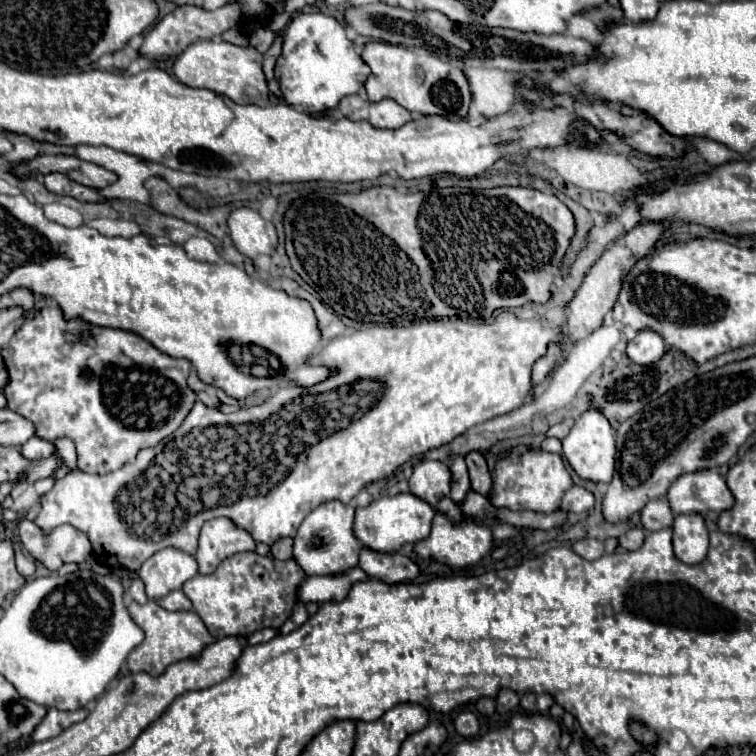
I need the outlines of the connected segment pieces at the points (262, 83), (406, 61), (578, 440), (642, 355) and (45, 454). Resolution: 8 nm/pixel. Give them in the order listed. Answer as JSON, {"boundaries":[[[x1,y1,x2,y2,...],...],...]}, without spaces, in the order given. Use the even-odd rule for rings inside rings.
{"boundaries":[[[197,40,187,50,183,50,173,62,173,76,193,88,207,88,217,94,231,98,233,102,255,102,269,104,269,88,263,74,263,56,253,48,235,46,229,42,213,42,213,40]],[[369,42,363,48,363,60,371,68,371,74,365,82,365,92,369,102,381,102,383,98,391,98,399,102,403,108,407,108,413,114,423,114,423,116,443,116,451,120,467,118,469,116,469,106,471,106,471,94,467,80,461,72,461,68,455,68,453,64,437,58,425,48,409,48,409,46,399,46,399,44,389,44,389,42]],[[587,410,563,438,563,454,573,470,591,482,611,482,615,472,615,432,601,410]],[[641,330,627,346,627,356,635,364,655,364,665,354,665,340,655,330]],[[33,436,29,442,23,444,23,456,31,458,31,460,41,460,41,458,49,458,51,454,55,454,55,444,49,440,43,440,39,436]]]}

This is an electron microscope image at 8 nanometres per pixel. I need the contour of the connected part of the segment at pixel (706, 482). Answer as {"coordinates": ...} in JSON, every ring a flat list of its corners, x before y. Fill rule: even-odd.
{"coordinates":[[715,470,681,474,671,484,667,500,675,514,703,514,709,510,723,512,735,502,725,480]]}

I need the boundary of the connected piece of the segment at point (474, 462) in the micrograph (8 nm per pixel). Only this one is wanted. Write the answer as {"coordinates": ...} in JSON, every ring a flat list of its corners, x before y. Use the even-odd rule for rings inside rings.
{"coordinates":[[469,452,465,456,465,462,467,462,467,468,469,468,469,480,471,480,471,488,483,496,489,494,491,490,491,484,493,484,493,478,491,478,491,472,487,468,487,462,483,458,481,452]]}

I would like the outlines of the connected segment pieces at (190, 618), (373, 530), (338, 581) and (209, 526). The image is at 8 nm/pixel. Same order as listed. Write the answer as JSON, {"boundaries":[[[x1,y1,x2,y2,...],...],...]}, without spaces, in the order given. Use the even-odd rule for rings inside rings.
{"boundaries":[[[149,600,147,604,131,602,129,614,135,620,135,624,145,632,145,640,127,656,127,666,131,672,147,672,151,676,159,676,167,670,167,666,175,662,181,662,187,658,199,658,203,648,217,640,209,634,203,620,193,610,169,612,169,610,163,610,163,606,159,606,157,602]],[[395,494,395,496,381,496,373,500,365,508,355,510,355,536,361,540,363,546,375,550,375,552,395,552,407,542,419,542,427,538,431,532,431,520,435,516,435,510,423,502,421,498,415,498,415,494]],[[359,566,341,574,333,574,333,576,309,576,299,584,299,600,301,602,343,600,351,584,359,580,367,580,367,578,369,576]],[[215,518,203,524,197,548,197,564,201,574,211,574,219,562,239,552,253,552,255,540,247,530,235,526,229,518]]]}

